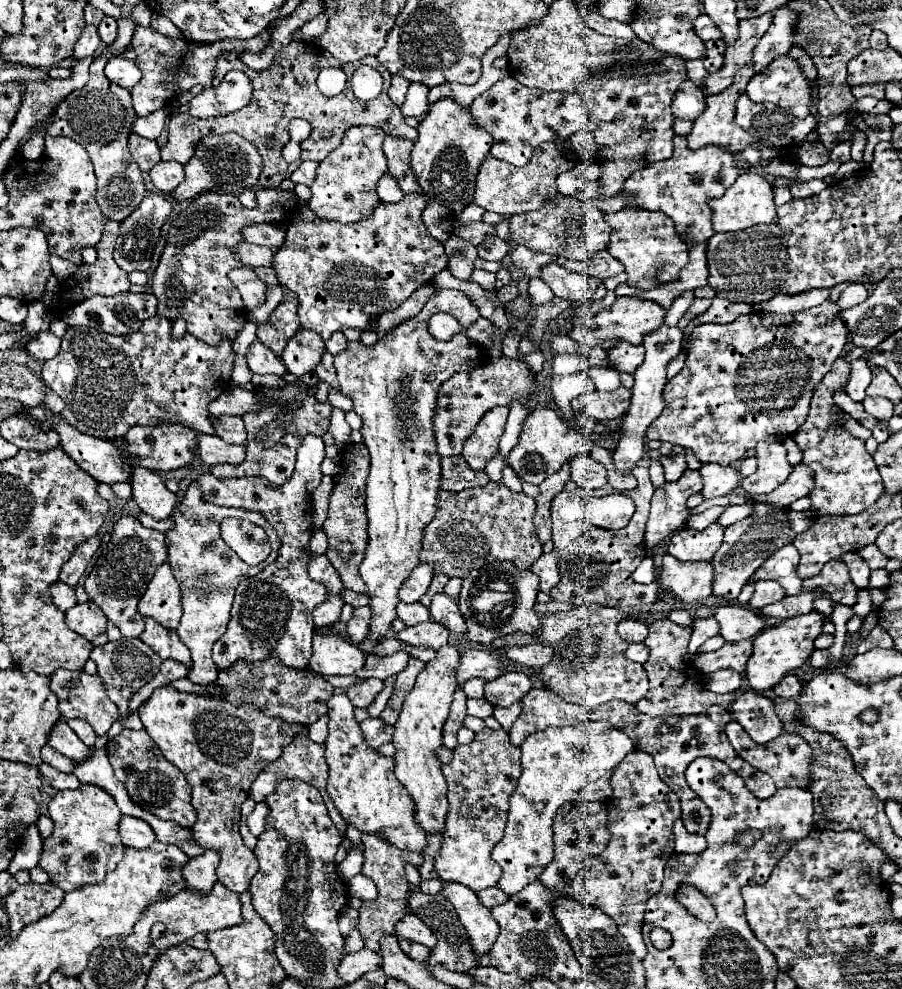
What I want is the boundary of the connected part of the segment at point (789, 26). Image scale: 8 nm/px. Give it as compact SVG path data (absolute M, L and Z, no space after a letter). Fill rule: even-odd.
M781 7L773 15L773 23L767 29L765 37L757 43L757 49L753 49L753 71L761 73L767 69L767 65L781 57L787 55L791 49L791 39L795 35L793 25L797 23L797 13L789 11L787 7Z

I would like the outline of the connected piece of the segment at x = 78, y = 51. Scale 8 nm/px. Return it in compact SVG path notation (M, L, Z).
M87 25L85 33L81 33L81 37L77 39L73 55L75 55L75 59L83 59L87 55L95 55L95 51L99 47L101 47L101 39L99 39L97 27L95 25Z

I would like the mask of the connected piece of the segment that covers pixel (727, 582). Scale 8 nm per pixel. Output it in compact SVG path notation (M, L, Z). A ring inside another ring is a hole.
M736 493L711 500L704 500L699 507L690 509L689 515L696 515L715 505L728 506L732 504L746 504L755 507L755 515L751 515L751 517L745 519L745 521L739 521L739 523L729 525L729 527L725 529L725 537L723 537L721 547L717 549L715 557L711 559L713 571L715 571L715 575L713 575L713 595L715 595L715 597L723 597L727 603L733 603L733 601L737 599L737 595L739 595L741 589L745 587L747 579L753 575L753 571L755 571L757 567L761 567L761 563L763 563L765 559L769 559L769 557L771 557L777 549L781 549L783 545L793 543L793 539L795 539L795 533L793 533L793 529L789 527L789 521L787 521L787 509L785 509L785 507L751 503L747 501L743 495L740 496Z

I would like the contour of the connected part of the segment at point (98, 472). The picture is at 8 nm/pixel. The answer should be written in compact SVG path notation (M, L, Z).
M45 417L41 421L35 421L43 431L57 431L59 433L59 447L65 451L67 457L71 457L83 471L87 471L91 477L95 477L99 483L117 483L117 481L129 481L129 475L121 469L123 465L123 453L121 447L115 443L109 443L107 439L95 439L91 435L81 435L79 429L65 423L61 417Z

